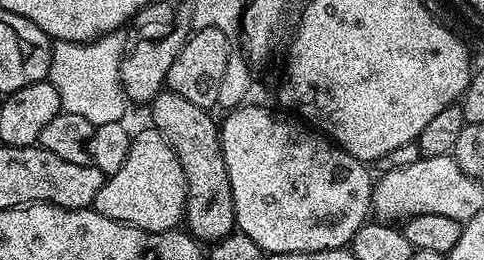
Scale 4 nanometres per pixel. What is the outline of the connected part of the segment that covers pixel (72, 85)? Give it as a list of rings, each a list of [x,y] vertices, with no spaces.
[[[121,32],[105,33],[89,43],[54,41],[50,51],[50,82],[60,91],[63,110],[72,115],[84,115],[88,123],[103,125],[125,118],[128,102],[120,79],[126,39]]]

